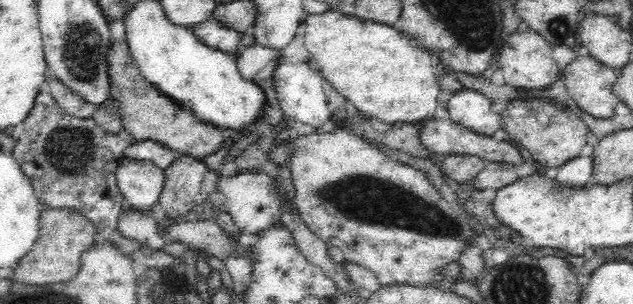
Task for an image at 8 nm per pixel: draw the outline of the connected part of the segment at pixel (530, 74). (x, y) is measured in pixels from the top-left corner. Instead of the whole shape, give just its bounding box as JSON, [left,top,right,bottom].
[498,30,562,90]

